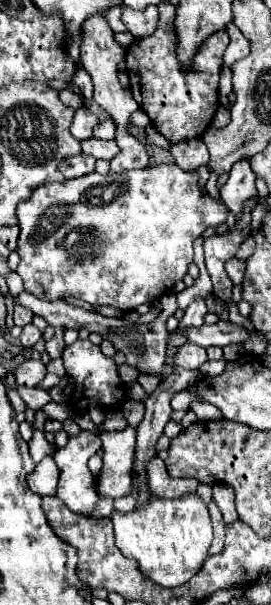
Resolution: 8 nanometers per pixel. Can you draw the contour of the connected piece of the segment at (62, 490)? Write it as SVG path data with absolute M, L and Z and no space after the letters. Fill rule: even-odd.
M79 430L77 436L69 436L69 442L63 448L57 448L53 454L53 460L59 468L59 484L57 484L57 498L75 514L91 516L97 504L97 492L95 492L95 478L87 468L87 460L101 450L101 438L95 432Z

